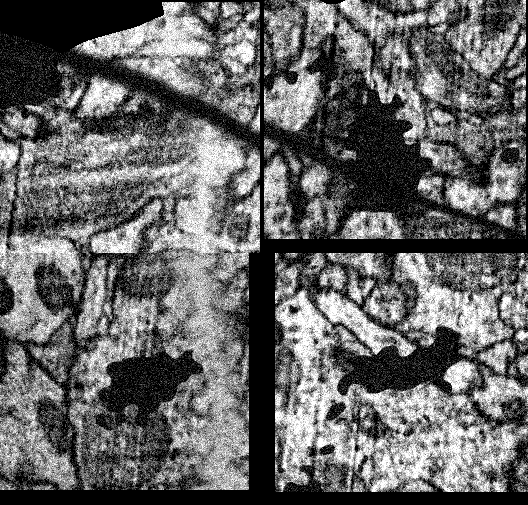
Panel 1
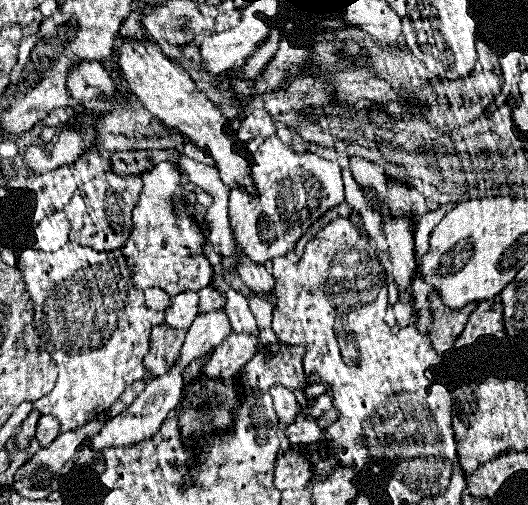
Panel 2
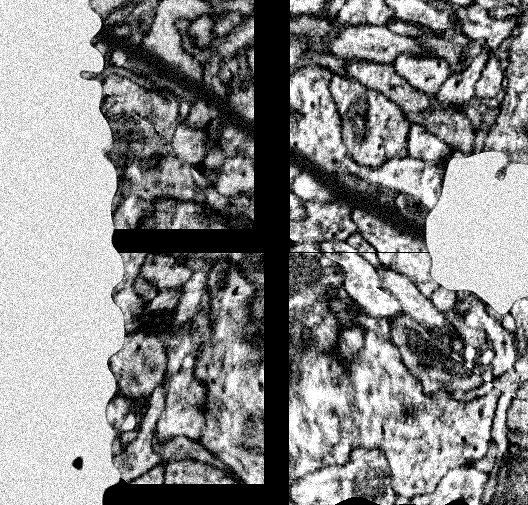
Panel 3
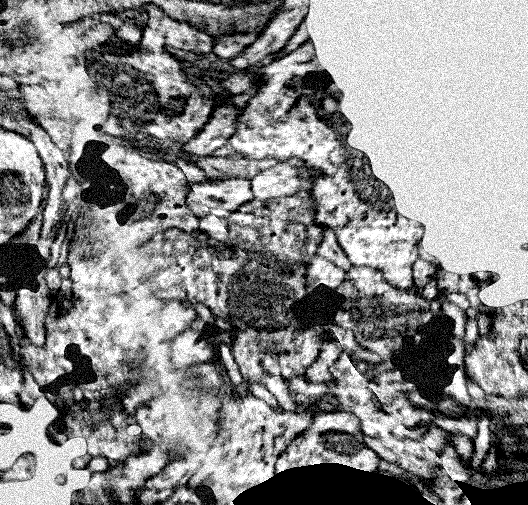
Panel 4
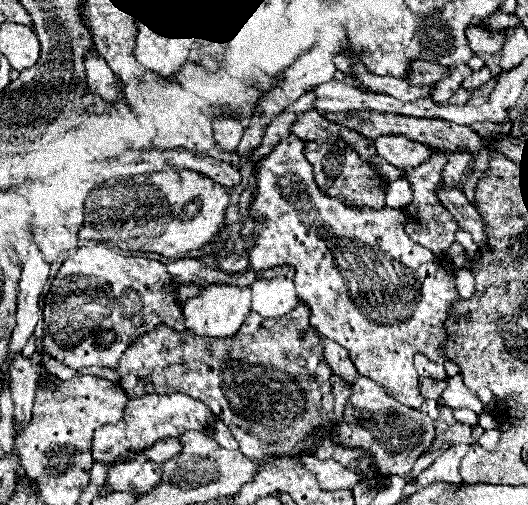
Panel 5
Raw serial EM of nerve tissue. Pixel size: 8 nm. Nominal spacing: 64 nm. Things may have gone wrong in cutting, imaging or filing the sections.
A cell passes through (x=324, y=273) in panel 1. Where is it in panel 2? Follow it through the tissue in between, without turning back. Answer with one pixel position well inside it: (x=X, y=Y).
(x=209, y=298)

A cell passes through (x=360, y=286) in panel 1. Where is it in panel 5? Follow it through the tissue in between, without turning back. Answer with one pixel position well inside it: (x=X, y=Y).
(x=276, y=297)

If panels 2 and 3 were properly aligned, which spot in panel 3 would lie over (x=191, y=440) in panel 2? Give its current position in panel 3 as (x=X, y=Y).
(x=311, y=295)

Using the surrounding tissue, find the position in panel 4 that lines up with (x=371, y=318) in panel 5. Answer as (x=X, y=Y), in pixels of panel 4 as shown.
(x=370, y=201)

